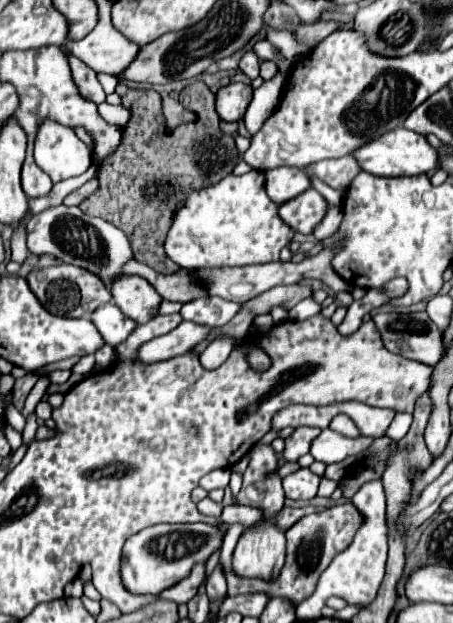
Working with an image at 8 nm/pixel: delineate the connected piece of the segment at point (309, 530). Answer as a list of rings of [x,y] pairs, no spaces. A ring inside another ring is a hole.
[[[350,501],[342,503],[342,505],[328,507],[320,513],[302,517],[294,527],[290,527],[286,531],[286,541],[288,541],[288,545],[286,545],[286,567],[282,569],[278,583],[262,583],[262,579],[238,579],[230,571],[226,575],[228,595],[236,597],[236,595],[246,595],[246,593],[264,593],[270,599],[272,597],[290,599],[292,605],[296,607],[304,597],[310,595],[310,589],[316,589],[322,571],[330,565],[330,561],[340,551],[344,551],[352,543],[356,531],[362,527],[362,523],[364,523],[364,515]]]

